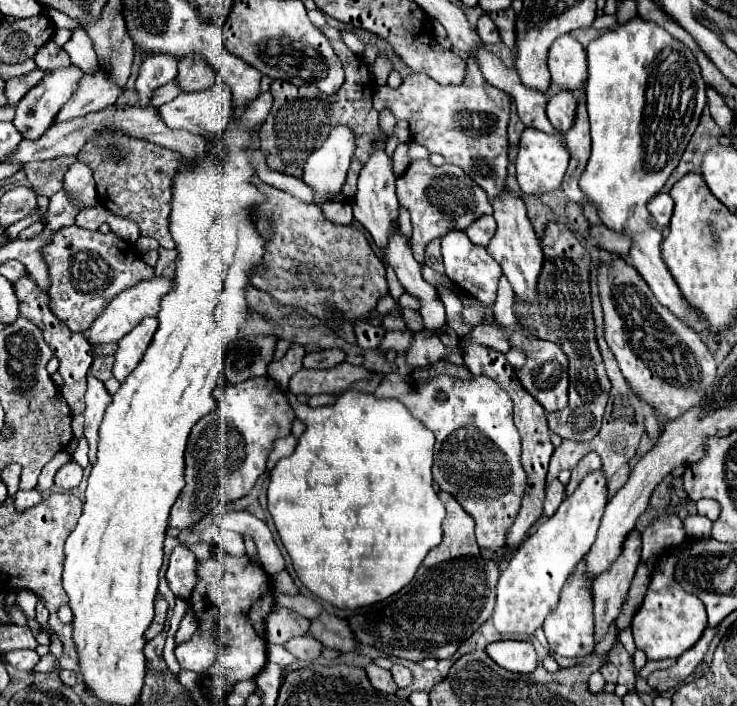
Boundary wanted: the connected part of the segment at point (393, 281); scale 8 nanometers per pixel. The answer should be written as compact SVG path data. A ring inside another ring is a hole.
M386 267L386 280L389 287L389 294L398 302L405 289L397 279L396 273L392 267Z

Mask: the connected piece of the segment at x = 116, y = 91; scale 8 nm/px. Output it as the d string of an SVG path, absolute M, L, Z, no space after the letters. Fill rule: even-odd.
M99 69L99 73L95 73L95 75L83 75L73 97L57 113L55 123L71 121L71 119L83 117L91 111L105 109L105 107L113 105L121 93L123 91L115 83L111 83L111 79L105 75L103 69Z

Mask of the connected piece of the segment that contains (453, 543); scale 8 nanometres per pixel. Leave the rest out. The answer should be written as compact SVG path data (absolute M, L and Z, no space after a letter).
M445 491L439 493L445 509L447 509L447 517L445 517L445 537L443 543L439 547L435 547L433 551L427 553L423 565L425 567L433 567L441 561L449 561L455 557L463 557L463 555L479 555L479 545L475 541L475 533L473 533L473 519L471 515L467 515L467 511Z

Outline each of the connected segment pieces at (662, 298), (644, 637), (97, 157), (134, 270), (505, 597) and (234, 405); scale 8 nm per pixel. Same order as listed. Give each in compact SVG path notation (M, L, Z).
M635 17L625 25L619 25L615 31L607 31L601 37L593 39L587 47L587 61L589 61L589 77L587 77L585 93L587 93L587 111L591 121L593 147L591 147L591 157L587 161L587 167L579 179L579 187L585 195L585 201L597 209L597 215L605 227L627 233L631 237L631 249L627 253L627 259L639 271L639 275L647 281L647 285L651 287L659 303L669 307L675 317L679 317L691 329L701 333L705 343L719 343L719 339L709 335L705 319L701 319L697 311L693 311L691 307L687 307L687 303L683 303L681 291L677 289L671 273L667 271L661 259L663 237L655 227L651 213L647 211L647 203L665 187L669 175L677 167L699 123L701 111L707 103L707 97L705 97L707 85L699 73L699 65L683 43L673 39L657 23L643 21L639 17Z
M669 549L659 557L659 565L651 577L643 605L639 607L631 623L637 649L643 649L647 659L655 659L655 661L683 655L689 647L693 647L699 641L701 633L707 627L707 613L703 603L695 595L685 593L679 587L679 583L675 583L673 579L673 569L677 559L671 553L673 551Z
M107 133L93 141L87 141L77 157L93 169L93 177L97 181L97 199L105 209L113 211L119 217L133 219L139 225L143 237L153 237L161 247L175 249L175 243L167 229L171 179L175 171L187 163L187 159L175 155L175 151L157 147L155 143L131 139L121 133Z
M77 225L61 227L43 245L41 253L51 279L47 289L49 307L53 315L75 333L85 333L117 293L155 277L153 267L141 259L135 247L119 239L115 233L103 235L101 231L89 231Z
M593 471L579 483L571 497L563 499L555 515L541 523L539 529L519 545L497 581L497 605L493 611L493 623L497 633L505 637L529 639L543 625L547 615L555 611L563 585L567 583L571 571L585 557L585 553L595 541L605 503L605 475L603 471Z
M267 375L237 385L225 383L217 387L215 399L215 411L193 425L185 449L185 487L169 517L169 527L179 531L189 531L203 517L213 515L215 505L227 505L251 493L257 477L265 471L273 441L291 433L295 413L279 383Z

